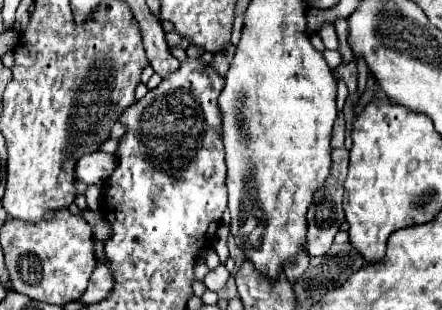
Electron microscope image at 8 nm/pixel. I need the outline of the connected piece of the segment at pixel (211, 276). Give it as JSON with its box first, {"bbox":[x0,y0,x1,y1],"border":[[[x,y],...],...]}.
{"bbox":[204,264,230,292],"border":[[[220,264],[220,266],[216,266],[214,270],[210,270],[210,272],[206,274],[204,284],[206,284],[206,288],[208,288],[208,290],[218,292],[218,290],[222,290],[222,288],[226,286],[228,278],[230,278],[230,272],[226,270],[226,266],[222,266],[222,264]]]}

